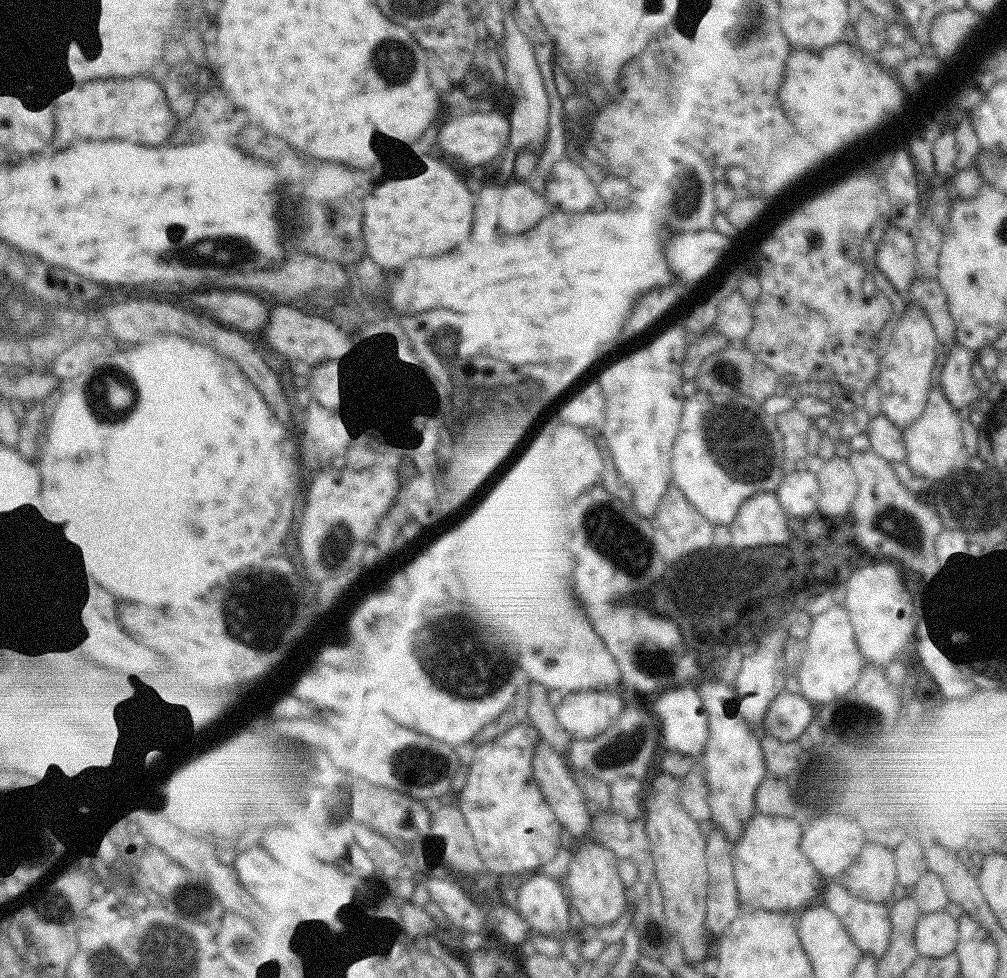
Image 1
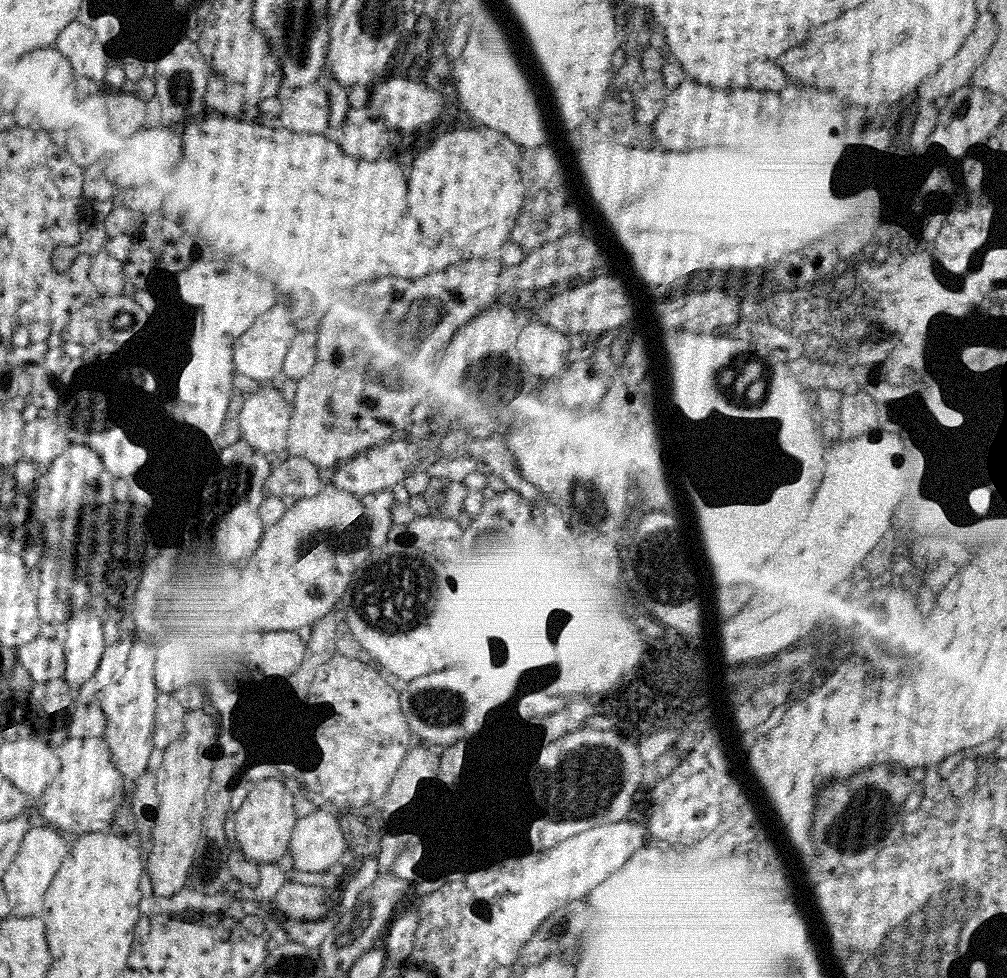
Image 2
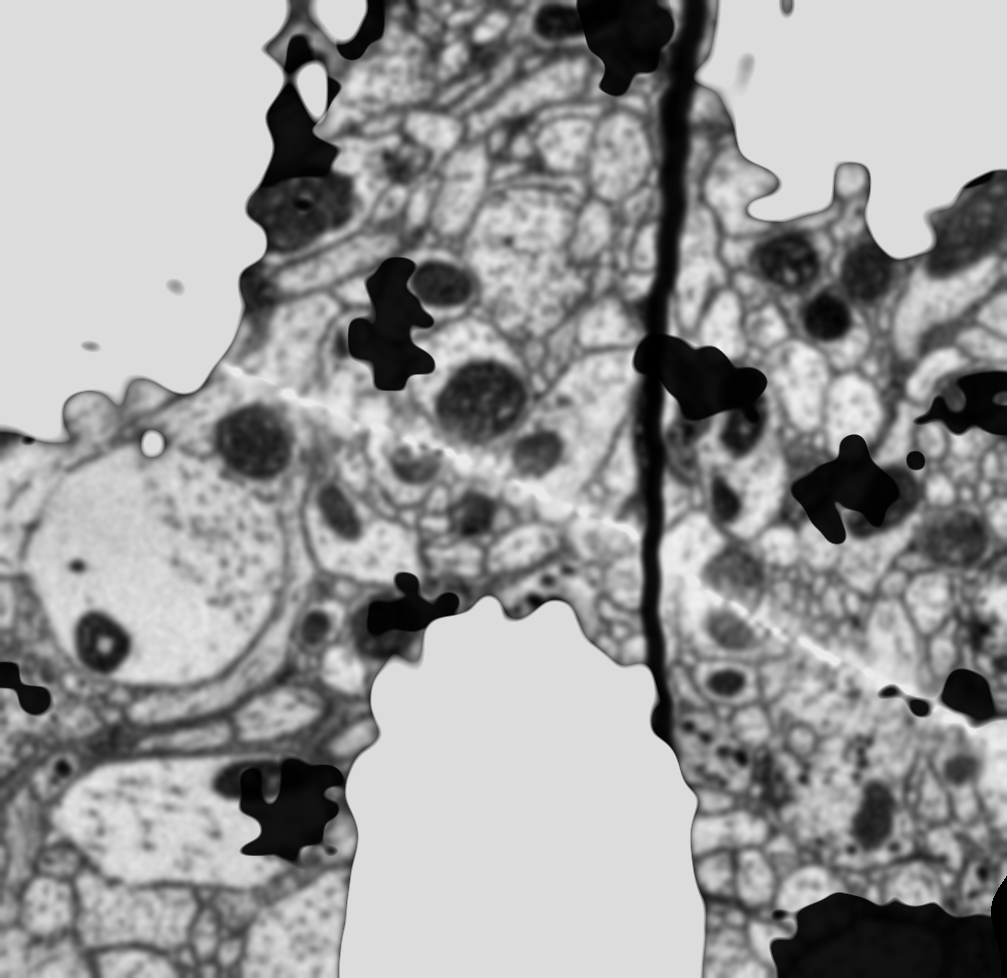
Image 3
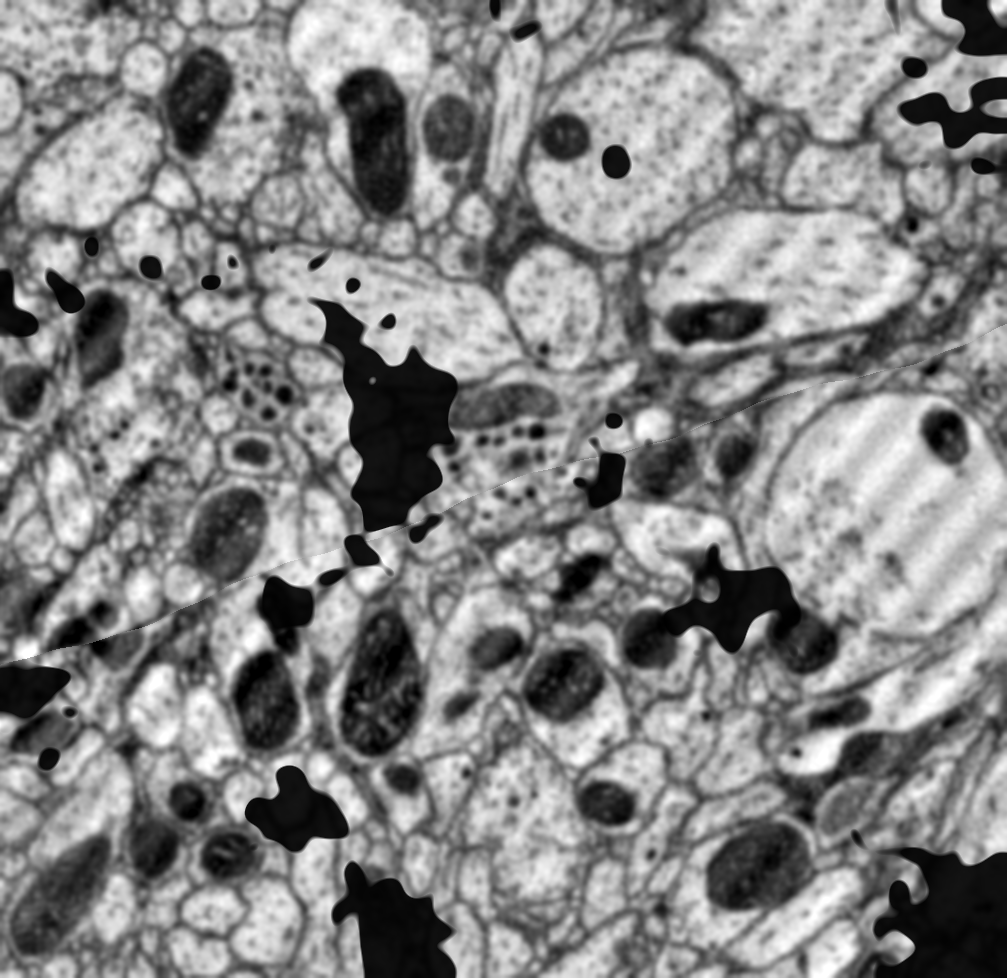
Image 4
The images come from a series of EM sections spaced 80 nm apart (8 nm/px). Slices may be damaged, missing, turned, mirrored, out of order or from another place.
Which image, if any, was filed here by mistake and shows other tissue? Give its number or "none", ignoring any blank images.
none

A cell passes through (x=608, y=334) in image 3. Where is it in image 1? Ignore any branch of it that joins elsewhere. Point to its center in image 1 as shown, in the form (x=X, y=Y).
(x=583, y=715)

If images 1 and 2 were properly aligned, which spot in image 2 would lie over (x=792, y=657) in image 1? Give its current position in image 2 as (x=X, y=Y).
(x=47, y=599)

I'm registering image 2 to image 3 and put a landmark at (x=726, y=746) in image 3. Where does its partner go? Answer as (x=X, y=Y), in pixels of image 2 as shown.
(x=129, y=257)

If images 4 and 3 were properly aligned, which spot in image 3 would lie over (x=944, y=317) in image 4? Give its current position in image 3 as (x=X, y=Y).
(x=47, y=765)

